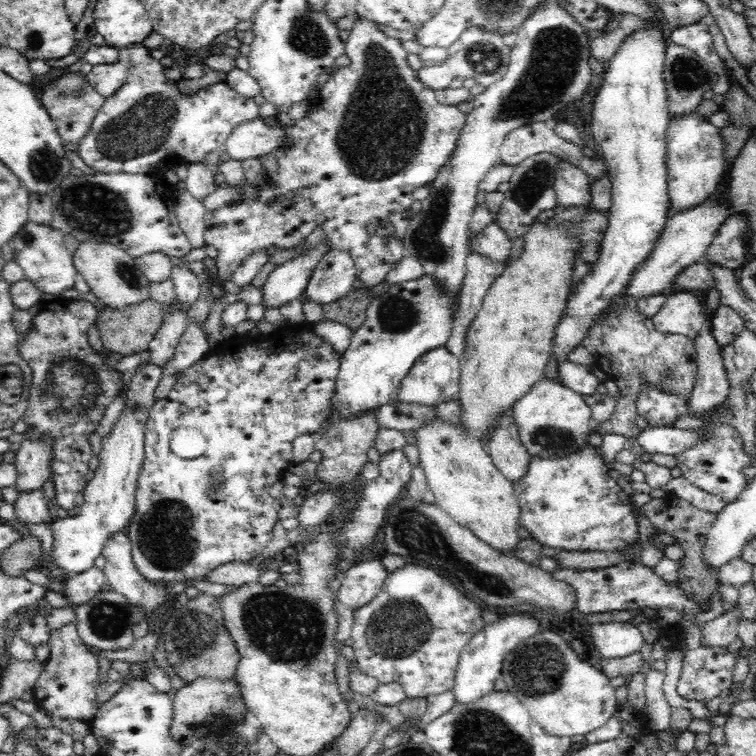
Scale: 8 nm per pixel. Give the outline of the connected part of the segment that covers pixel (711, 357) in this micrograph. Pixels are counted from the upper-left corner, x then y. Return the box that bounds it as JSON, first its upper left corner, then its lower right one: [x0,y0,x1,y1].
[688,312,730,416]

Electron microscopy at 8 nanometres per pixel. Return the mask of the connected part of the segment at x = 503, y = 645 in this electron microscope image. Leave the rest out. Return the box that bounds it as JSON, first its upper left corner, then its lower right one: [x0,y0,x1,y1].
[451,614,538,704]

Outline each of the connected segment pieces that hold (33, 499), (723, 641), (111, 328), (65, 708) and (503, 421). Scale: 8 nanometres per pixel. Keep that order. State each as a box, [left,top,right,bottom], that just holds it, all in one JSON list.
[[13,488,54,526],[703,603,742,648],[95,298,163,356],[32,624,104,724],[483,414,531,483]]

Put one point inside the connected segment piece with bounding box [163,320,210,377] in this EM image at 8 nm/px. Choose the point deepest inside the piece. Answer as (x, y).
(193, 345)

